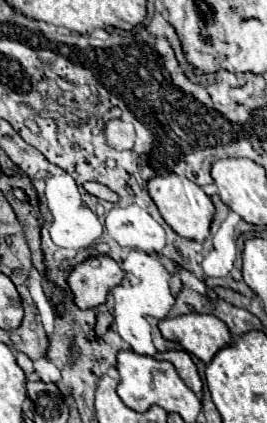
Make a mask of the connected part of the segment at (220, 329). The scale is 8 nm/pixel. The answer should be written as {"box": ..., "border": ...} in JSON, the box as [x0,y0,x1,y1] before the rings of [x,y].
{"box":[159,313,231,363],"border":[[[187,313],[173,319],[161,319],[159,331],[167,341],[175,339],[187,353],[203,363],[209,363],[221,347],[231,343],[227,325],[209,313]]]}

